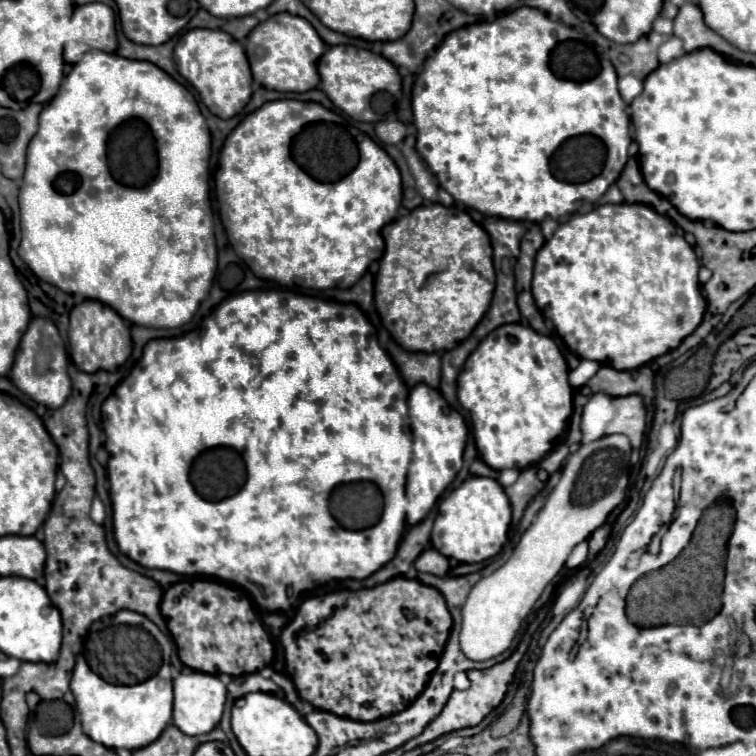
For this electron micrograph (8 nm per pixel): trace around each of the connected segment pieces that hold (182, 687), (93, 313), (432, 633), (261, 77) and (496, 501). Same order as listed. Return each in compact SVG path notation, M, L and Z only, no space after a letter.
M180 671L174 679L174 725L186 735L202 735L212 731L222 717L226 703L226 683L218 675L202 671Z
M86 299L70 311L68 353L80 371L86 371L86 373L94 373L100 369L116 371L132 353L130 329L112 307L100 301Z
M394 577L384 585L360 591L336 591L324 597L306 599L294 621L282 631L286 651L286 671L300 697L312 707L338 717L376 721L404 711L428 683L444 651L452 627L452 617L438 589L418 579Z
M280 13L262 21L252 29L246 41L246 55L250 61L254 87L266 87L282 93L304 93L314 89L320 81L316 63L322 53L324 41L310 21L290 13Z
M468 477L438 505L438 517L432 529L432 547L460 563L486 561L502 551L508 539L510 519L512 509L502 485L488 477Z

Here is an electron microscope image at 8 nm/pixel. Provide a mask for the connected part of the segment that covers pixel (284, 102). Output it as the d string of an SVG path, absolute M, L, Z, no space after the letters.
M280 99L268 101L246 115L226 137L220 151L218 169L214 173L216 197L228 241L256 277L276 281L284 287L348 289L366 273L372 261L382 257L384 241L380 237L380 229L394 219L400 207L402 183L396 163L370 137L358 145L348 129L338 123L306 125L310 121L320 121L320 107L320 103L312 101L302 103L296 99Z

